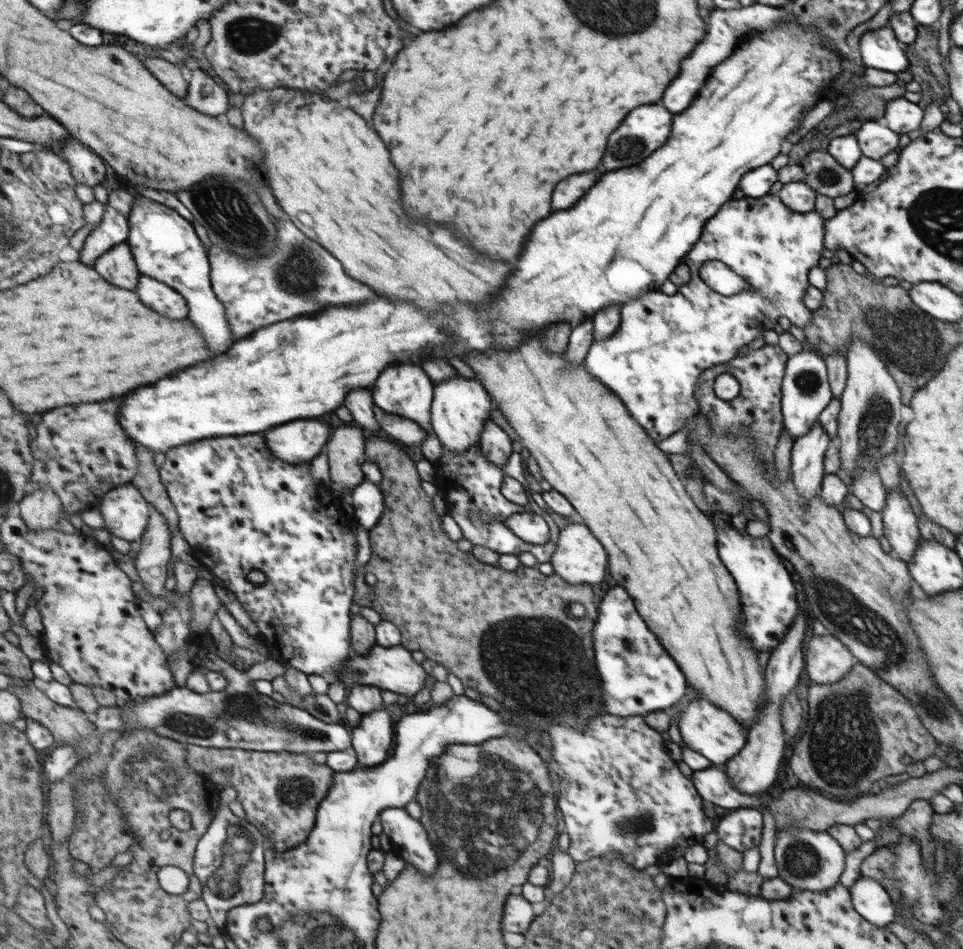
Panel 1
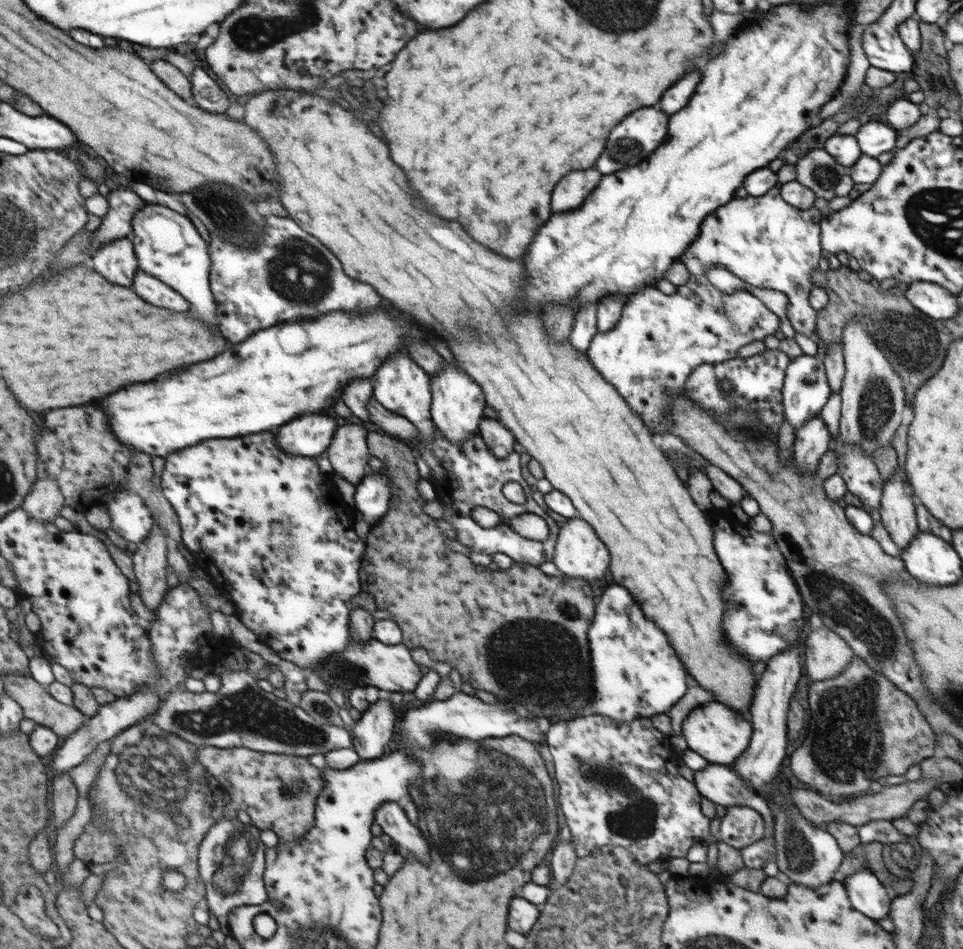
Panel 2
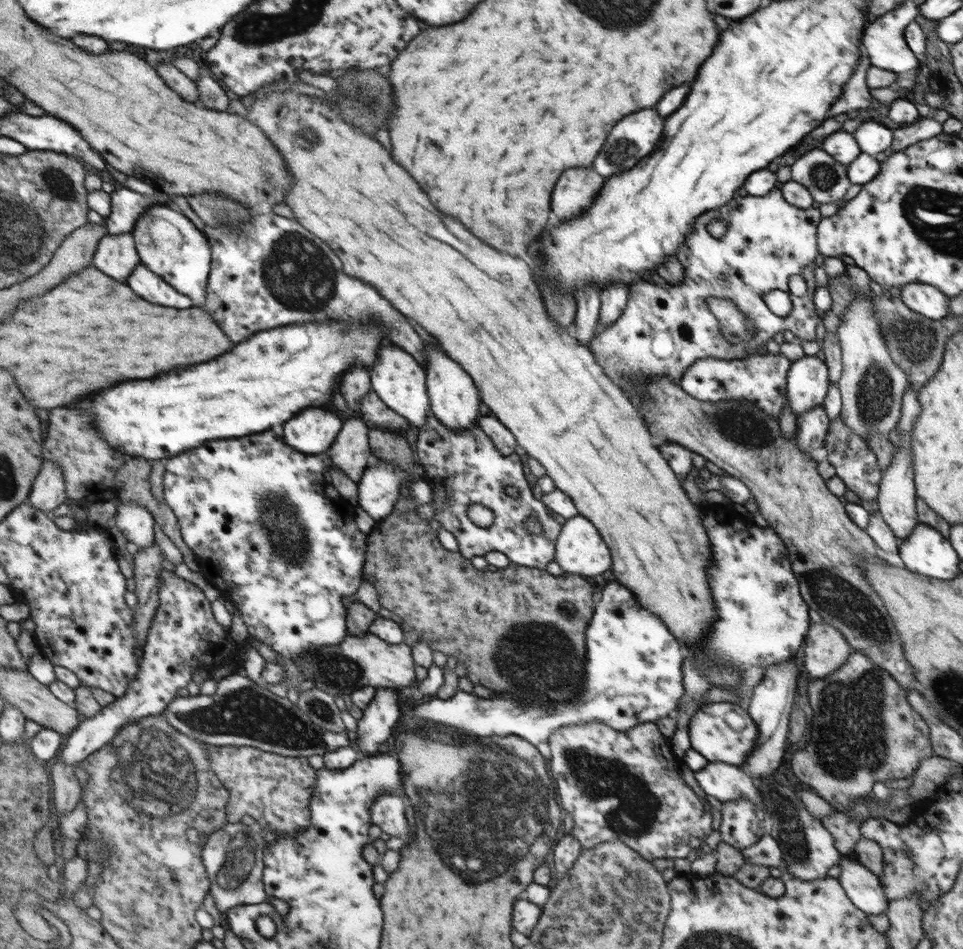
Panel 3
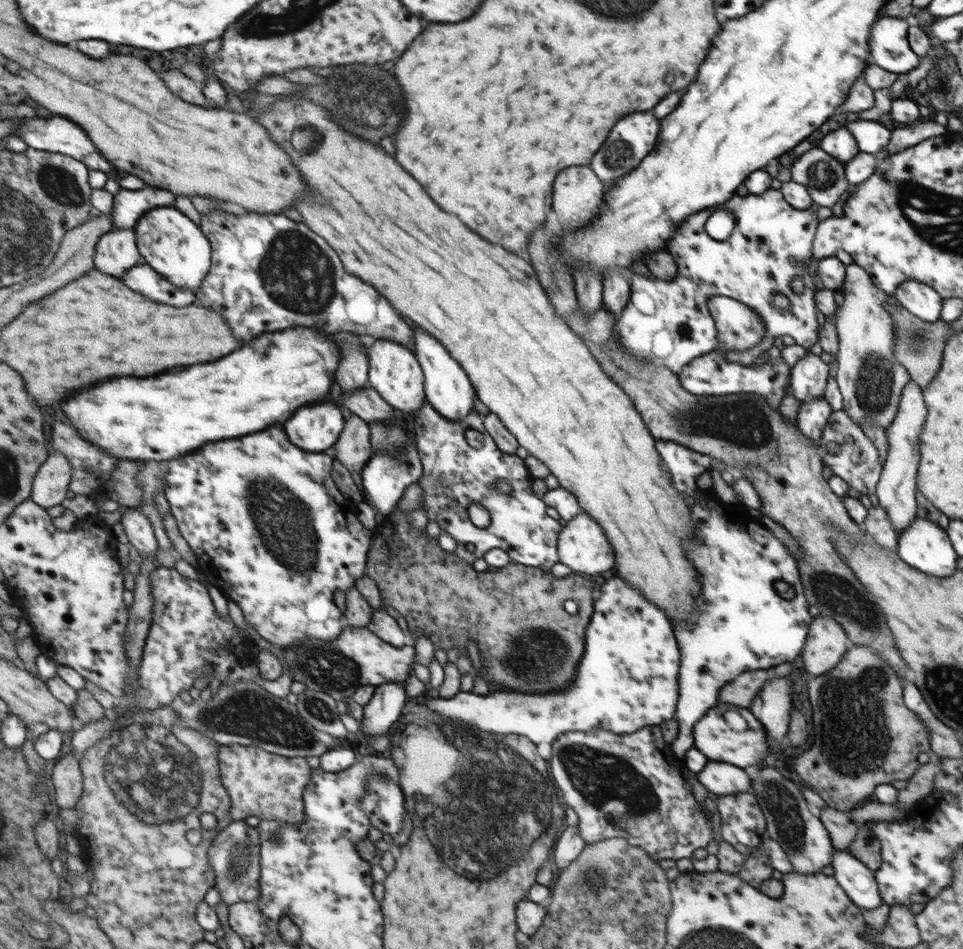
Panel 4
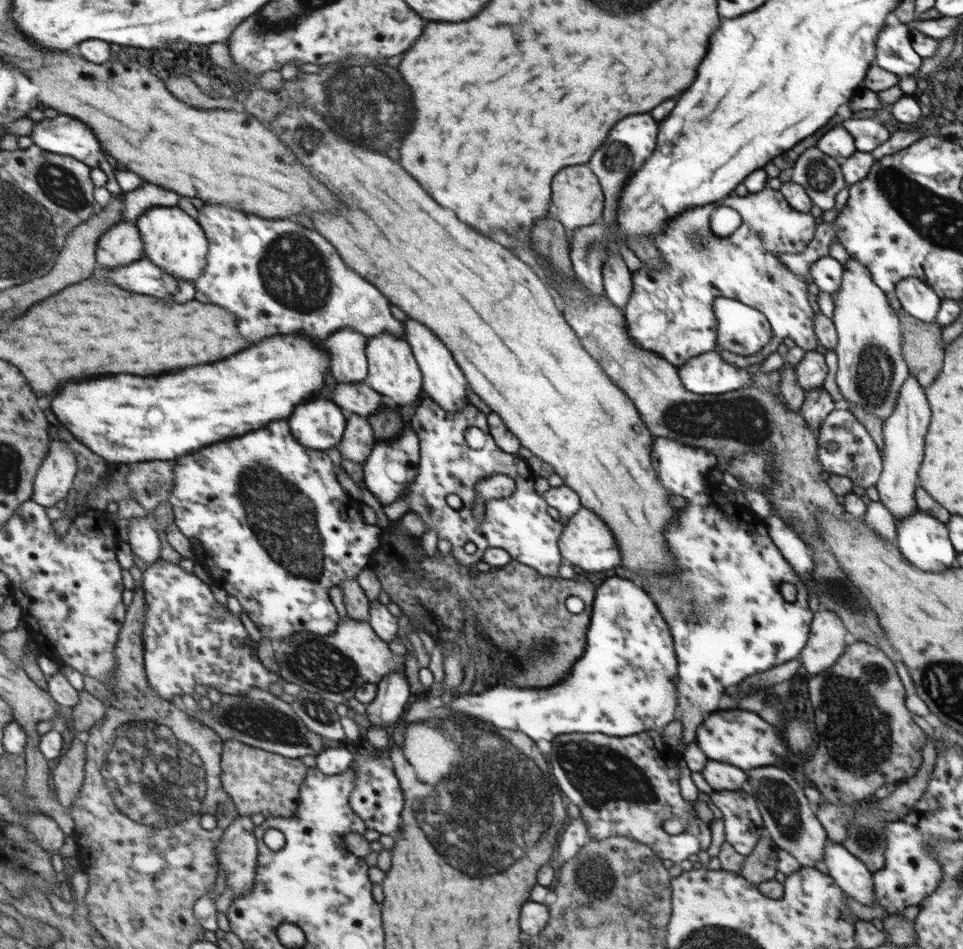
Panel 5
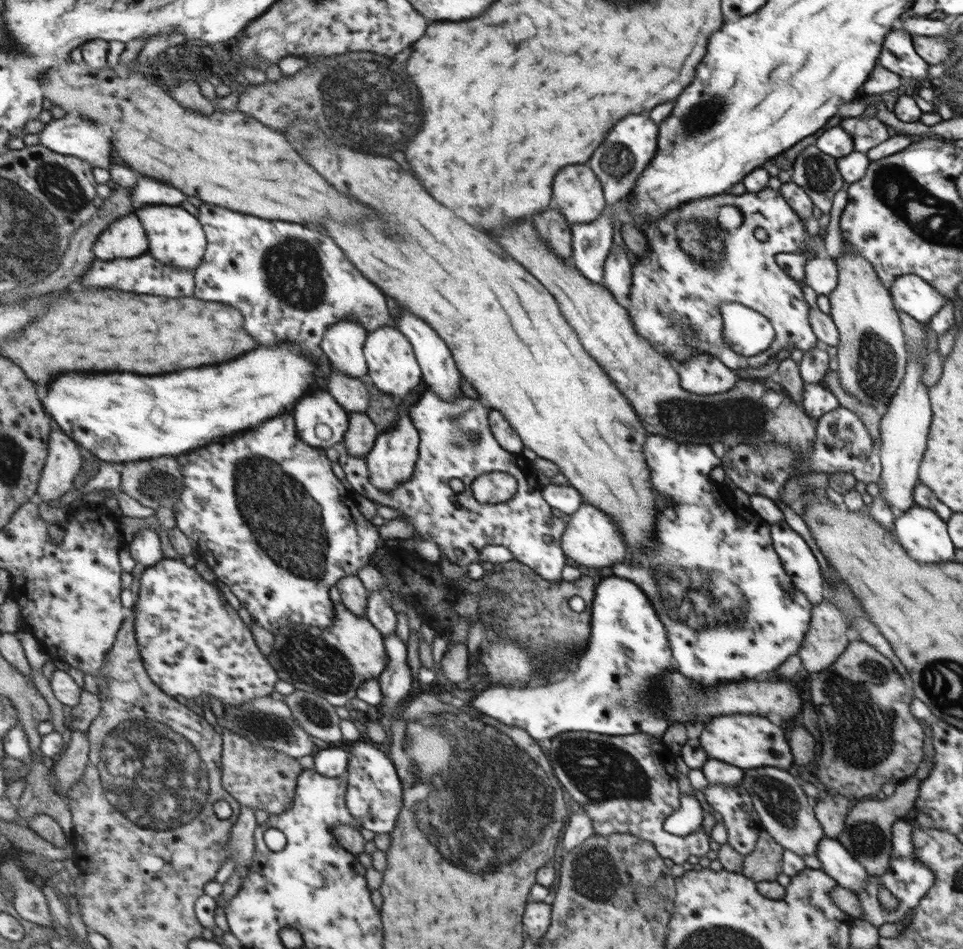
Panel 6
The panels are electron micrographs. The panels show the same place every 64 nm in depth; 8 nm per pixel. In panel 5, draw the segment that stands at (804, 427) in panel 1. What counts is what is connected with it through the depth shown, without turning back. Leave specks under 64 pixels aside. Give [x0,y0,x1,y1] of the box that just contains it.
[794,350,828,394]

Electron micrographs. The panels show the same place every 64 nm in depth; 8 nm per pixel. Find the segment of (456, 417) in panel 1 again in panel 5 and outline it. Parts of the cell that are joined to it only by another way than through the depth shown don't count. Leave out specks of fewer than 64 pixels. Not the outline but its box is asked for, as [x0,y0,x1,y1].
[405,320,470,414]

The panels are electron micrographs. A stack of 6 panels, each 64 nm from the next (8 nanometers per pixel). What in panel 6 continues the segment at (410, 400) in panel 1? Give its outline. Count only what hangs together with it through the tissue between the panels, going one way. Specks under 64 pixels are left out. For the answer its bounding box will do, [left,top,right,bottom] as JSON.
[363,327,423,400]

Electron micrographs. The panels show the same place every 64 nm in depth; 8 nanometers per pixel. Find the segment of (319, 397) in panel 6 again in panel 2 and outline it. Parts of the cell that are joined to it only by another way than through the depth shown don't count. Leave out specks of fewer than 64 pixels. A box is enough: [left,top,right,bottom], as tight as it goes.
[278,414,340,457]

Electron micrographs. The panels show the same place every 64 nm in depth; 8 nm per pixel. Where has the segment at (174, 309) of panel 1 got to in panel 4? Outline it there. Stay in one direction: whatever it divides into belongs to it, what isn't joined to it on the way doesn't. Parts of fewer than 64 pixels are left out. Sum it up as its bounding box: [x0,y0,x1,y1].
[122,262,196,306]

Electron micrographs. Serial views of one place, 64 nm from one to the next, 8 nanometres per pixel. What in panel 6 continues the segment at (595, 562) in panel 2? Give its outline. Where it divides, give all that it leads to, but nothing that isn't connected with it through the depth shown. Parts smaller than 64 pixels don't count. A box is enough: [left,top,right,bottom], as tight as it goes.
[561,502,626,568]

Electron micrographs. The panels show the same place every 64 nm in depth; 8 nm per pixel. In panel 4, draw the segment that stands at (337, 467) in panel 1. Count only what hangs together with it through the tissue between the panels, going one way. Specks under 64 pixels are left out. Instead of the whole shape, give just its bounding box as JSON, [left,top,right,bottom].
[332,415,372,501]

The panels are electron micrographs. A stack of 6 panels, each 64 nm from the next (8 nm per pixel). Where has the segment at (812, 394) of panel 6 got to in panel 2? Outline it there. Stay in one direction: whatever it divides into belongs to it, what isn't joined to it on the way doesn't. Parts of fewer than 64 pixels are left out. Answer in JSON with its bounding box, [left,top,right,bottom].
[794,415,831,476]

